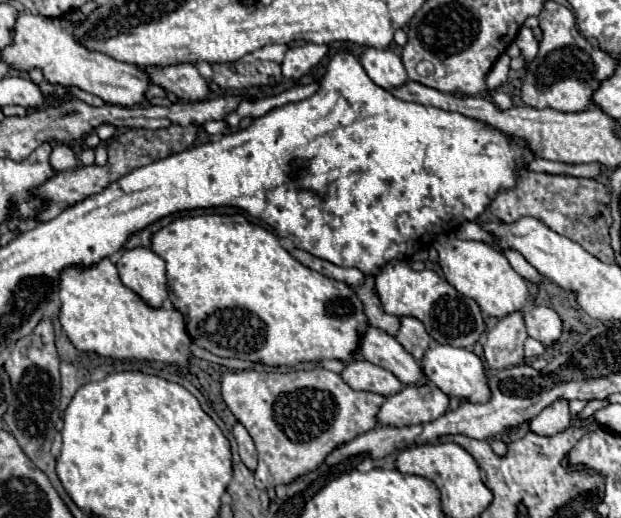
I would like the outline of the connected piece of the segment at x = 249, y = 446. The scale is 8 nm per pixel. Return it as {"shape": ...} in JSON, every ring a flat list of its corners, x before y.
{"shape":[[236,424,234,430,232,430,236,442,238,442,238,454,242,458,242,462,246,464,246,468,250,472,256,470,256,448,254,448,254,442,250,438,250,434,246,432,246,428,242,424]]}

